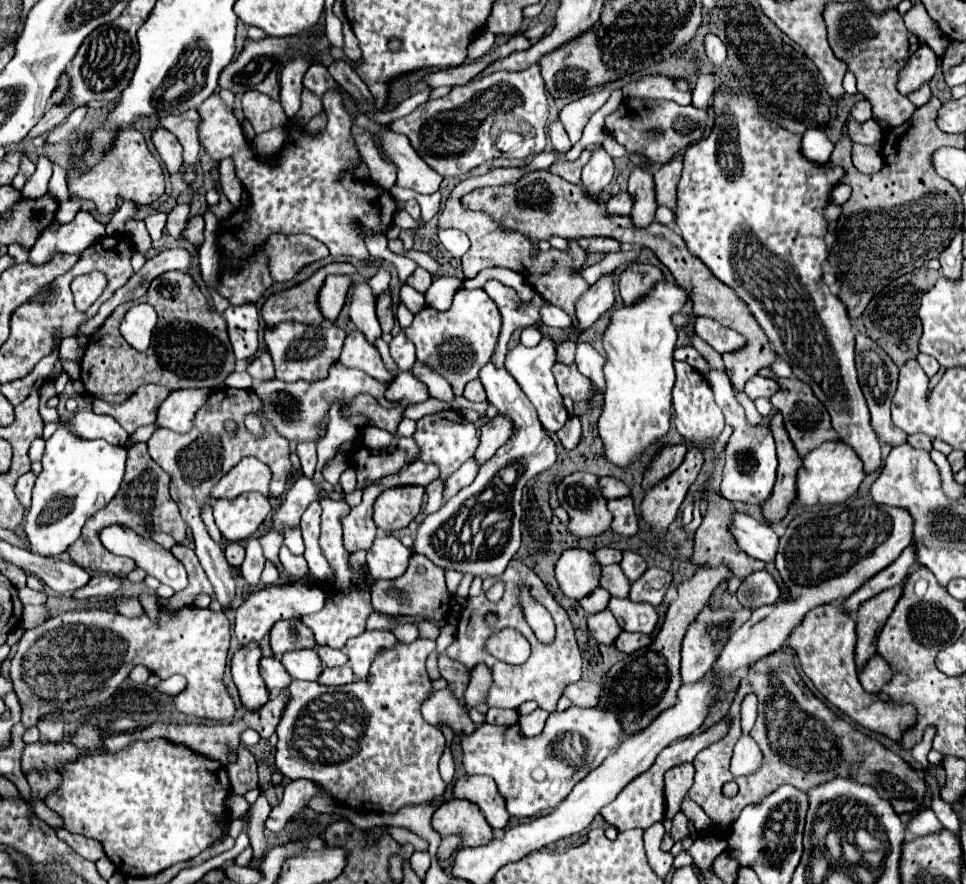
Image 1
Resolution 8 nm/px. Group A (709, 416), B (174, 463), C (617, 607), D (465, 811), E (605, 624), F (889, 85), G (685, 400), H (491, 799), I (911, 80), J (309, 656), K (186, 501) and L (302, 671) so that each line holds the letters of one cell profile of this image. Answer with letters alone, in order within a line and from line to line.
A G
B K
C
D
E
F
H
I
J L

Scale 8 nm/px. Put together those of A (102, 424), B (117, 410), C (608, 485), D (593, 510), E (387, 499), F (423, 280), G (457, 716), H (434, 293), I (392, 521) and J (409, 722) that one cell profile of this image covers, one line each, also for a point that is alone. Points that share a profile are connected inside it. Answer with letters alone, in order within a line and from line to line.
A
B
C
D
E I
F
G
H
J

